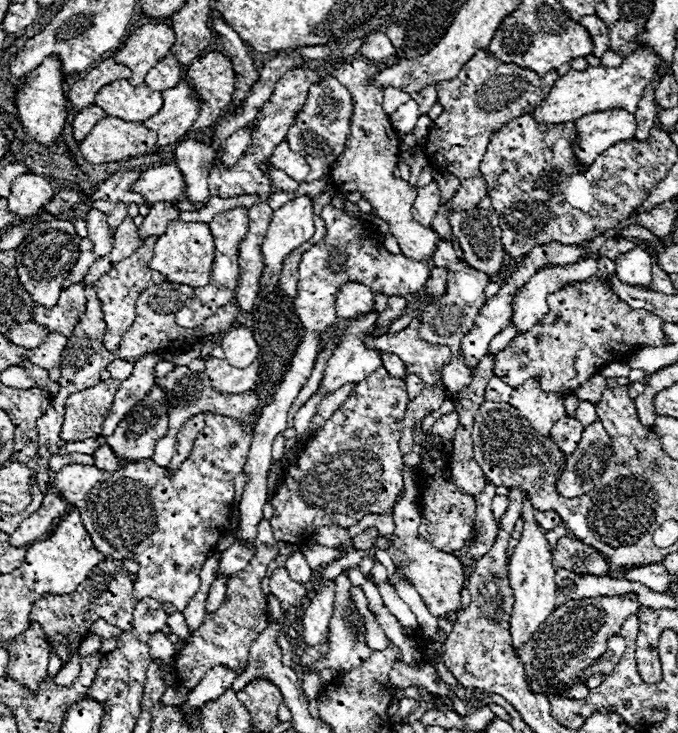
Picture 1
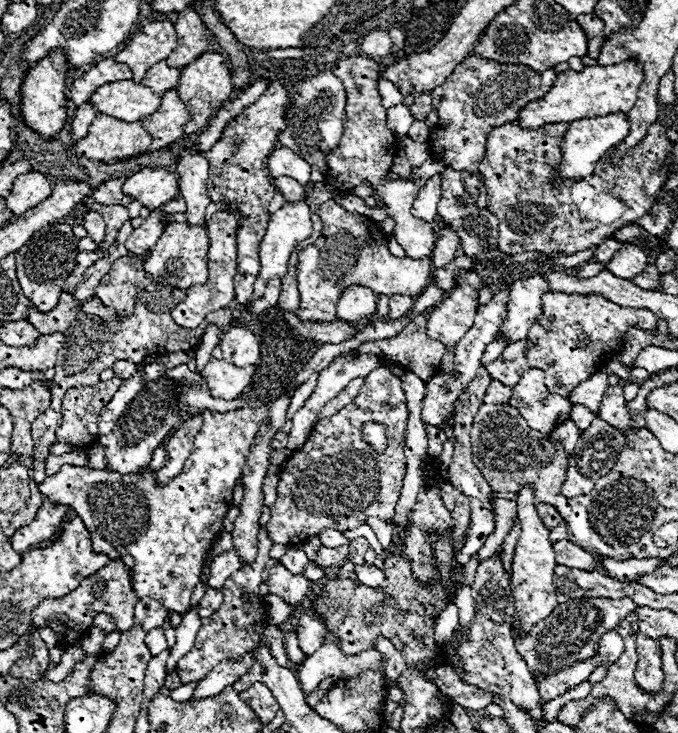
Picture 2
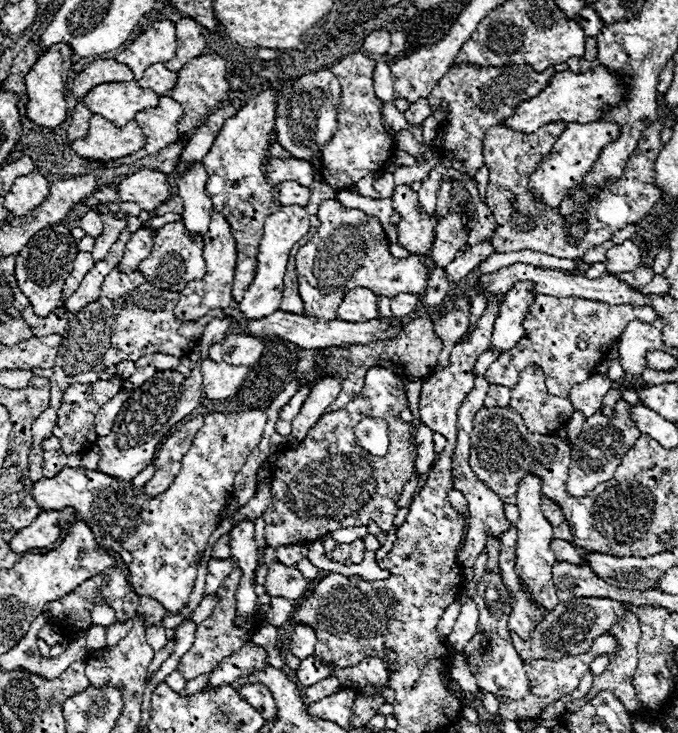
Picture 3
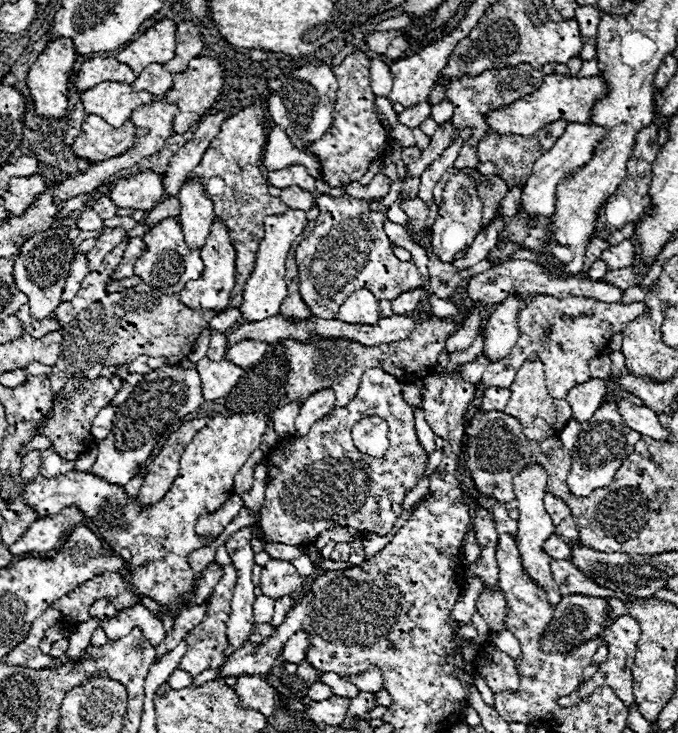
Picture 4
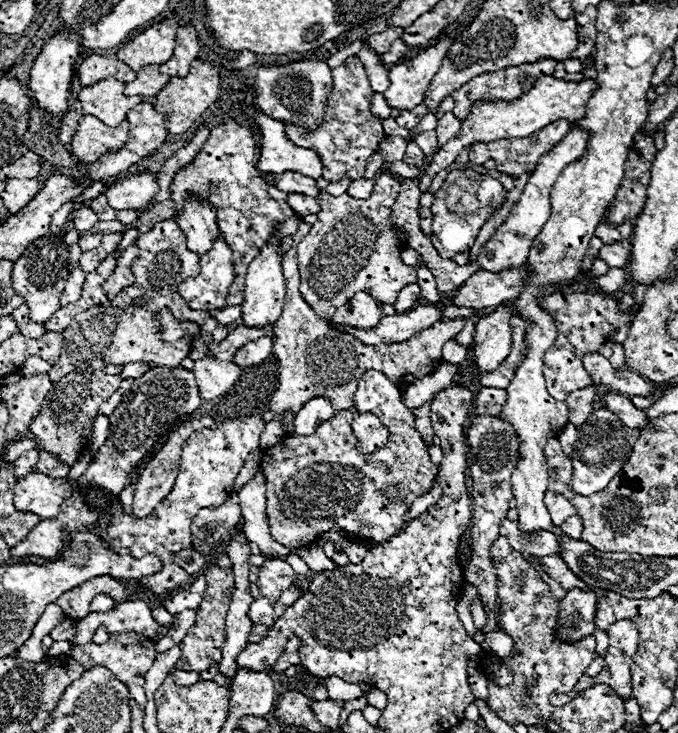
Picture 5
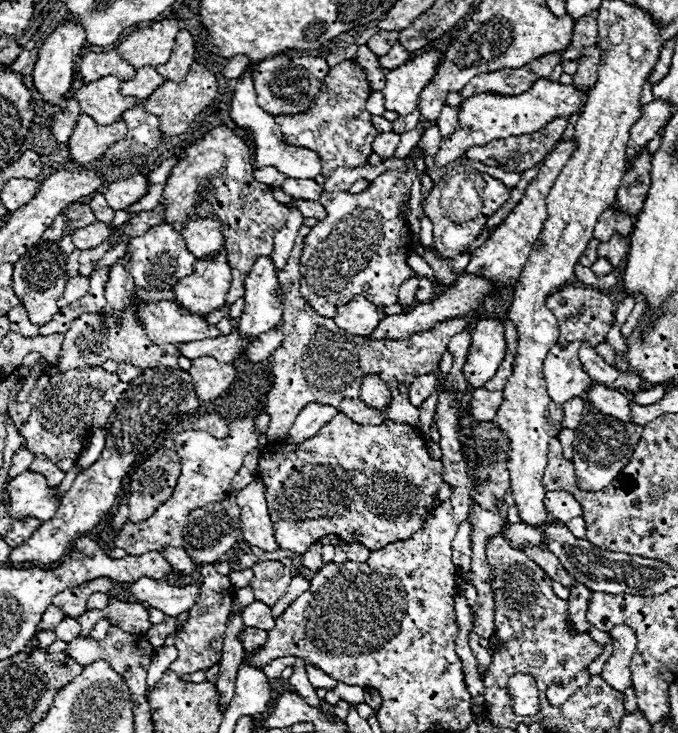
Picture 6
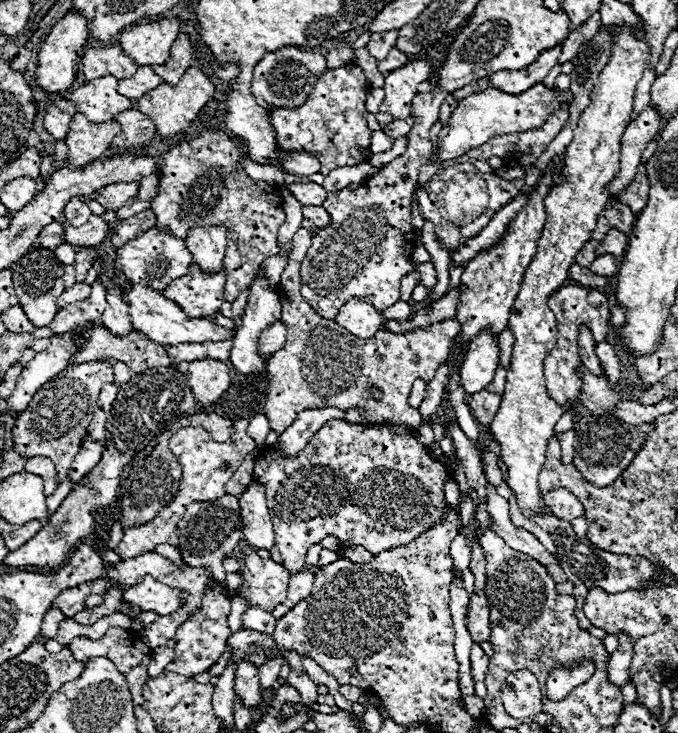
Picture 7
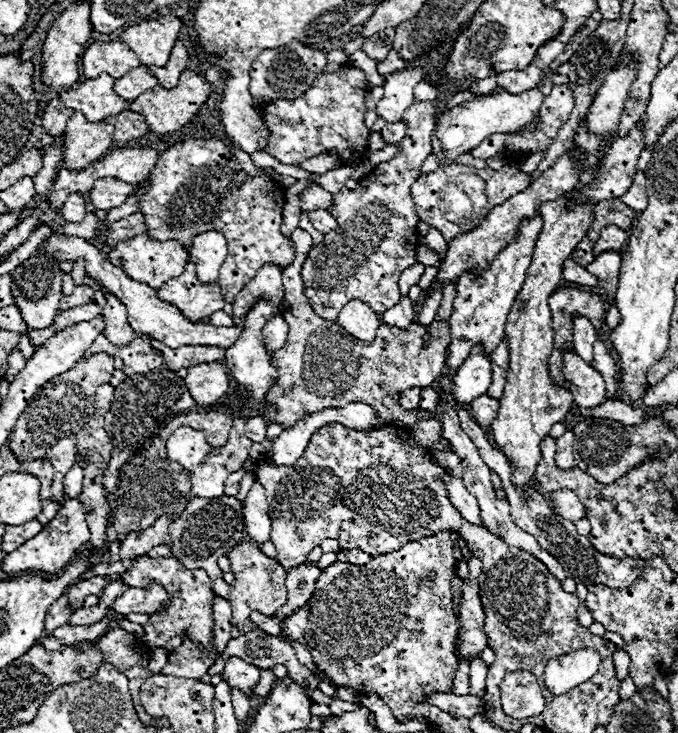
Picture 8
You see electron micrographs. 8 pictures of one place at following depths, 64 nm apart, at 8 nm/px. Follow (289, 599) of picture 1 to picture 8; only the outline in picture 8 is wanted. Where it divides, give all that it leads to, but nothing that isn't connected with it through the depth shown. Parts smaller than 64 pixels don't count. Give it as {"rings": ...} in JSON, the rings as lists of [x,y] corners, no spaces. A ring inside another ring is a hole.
{"rings":[[[240,542],[232,548],[232,552],[228,554],[230,560],[230,568],[234,574],[234,582],[230,584],[230,594],[226,596],[226,600],[232,606],[232,624],[238,626],[240,634],[252,632],[258,626],[252,626],[250,622],[250,614],[256,610],[264,616],[274,616],[276,610],[280,606],[286,604],[286,570],[270,556],[266,556],[256,542]]]}

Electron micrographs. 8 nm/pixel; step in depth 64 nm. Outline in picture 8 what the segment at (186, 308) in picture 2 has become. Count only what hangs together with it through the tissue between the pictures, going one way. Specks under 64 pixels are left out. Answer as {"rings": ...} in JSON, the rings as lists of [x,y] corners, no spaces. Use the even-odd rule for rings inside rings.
{"rings":[[[184,270],[182,276],[168,280],[162,288],[158,288],[158,298],[178,308],[190,322],[208,318],[212,312],[224,308],[220,286],[200,284],[196,270]]]}

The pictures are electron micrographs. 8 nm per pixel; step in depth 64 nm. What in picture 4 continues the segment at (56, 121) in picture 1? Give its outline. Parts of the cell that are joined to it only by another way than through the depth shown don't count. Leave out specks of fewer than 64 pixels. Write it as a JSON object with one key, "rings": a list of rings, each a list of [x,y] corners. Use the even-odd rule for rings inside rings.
{"rings":[[[58,38],[48,42],[46,50],[38,56],[38,60],[30,66],[26,84],[30,88],[30,96],[34,102],[34,112],[40,118],[62,118],[68,110],[68,82],[70,82],[70,72],[76,62],[76,46],[70,38]]]}

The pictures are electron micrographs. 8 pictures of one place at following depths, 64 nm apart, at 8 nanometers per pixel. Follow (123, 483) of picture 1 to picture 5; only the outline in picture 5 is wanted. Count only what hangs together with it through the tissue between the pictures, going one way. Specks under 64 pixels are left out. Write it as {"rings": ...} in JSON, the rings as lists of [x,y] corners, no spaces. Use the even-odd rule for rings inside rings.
{"rings":[[[242,416],[238,420],[222,420],[218,430],[198,430],[186,438],[182,444],[182,468],[178,474],[178,480],[166,496],[164,502],[158,504],[158,508],[146,516],[146,518],[134,518],[132,514],[122,514],[122,504],[118,498],[112,500],[112,504],[106,504],[100,494],[90,494],[88,502],[92,502],[96,508],[104,508],[104,514],[108,514],[108,538],[112,542],[112,548],[128,548],[134,558],[142,558],[148,552],[154,552],[156,556],[162,556],[162,572],[154,576],[140,578],[146,580],[146,586],[152,592],[172,592],[174,588],[186,588],[186,584],[192,584],[192,576],[186,574],[178,564],[174,564],[172,556],[178,550],[190,548],[190,524],[200,508],[218,508],[228,500],[232,494],[234,478],[238,476],[240,468],[244,466],[246,456],[258,448],[260,434],[264,430],[264,422],[260,416]],[[30,472],[14,484],[14,506],[20,512],[32,512],[42,520],[58,516],[58,508],[74,490],[76,480],[50,480],[44,474]]]}

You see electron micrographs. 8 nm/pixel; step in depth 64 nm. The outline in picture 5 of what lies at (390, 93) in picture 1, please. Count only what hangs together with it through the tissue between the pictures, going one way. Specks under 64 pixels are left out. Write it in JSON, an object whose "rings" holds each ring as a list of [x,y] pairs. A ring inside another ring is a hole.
{"rings":[[[366,44],[360,48],[358,56],[360,56],[362,64],[366,64],[366,72],[370,76],[370,86],[374,88],[374,92],[384,94],[386,88],[388,88],[388,84],[390,84],[388,82],[388,68],[380,62],[380,58],[374,52],[370,52],[366,48]]]}

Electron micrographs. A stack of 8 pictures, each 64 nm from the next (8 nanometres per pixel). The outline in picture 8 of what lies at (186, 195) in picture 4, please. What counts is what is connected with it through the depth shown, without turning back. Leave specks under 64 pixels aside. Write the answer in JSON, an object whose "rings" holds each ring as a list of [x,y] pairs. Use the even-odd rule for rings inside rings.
{"rings":[[[202,232],[194,236],[190,260],[196,264],[196,276],[202,284],[214,284],[218,270],[226,258],[226,238],[218,232]]]}

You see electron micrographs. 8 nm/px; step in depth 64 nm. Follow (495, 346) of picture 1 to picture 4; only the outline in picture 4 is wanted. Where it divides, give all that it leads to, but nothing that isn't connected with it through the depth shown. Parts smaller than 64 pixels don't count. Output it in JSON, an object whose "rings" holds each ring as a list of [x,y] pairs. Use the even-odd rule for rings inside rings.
{"rings":[[[478,358],[478,360],[474,360],[474,362],[466,364],[466,366],[462,366],[460,376],[462,376],[462,380],[466,380],[466,382],[470,382],[470,384],[476,384],[476,382],[480,380],[482,372],[486,370],[486,366],[488,366],[486,360],[484,360],[484,358]]]}

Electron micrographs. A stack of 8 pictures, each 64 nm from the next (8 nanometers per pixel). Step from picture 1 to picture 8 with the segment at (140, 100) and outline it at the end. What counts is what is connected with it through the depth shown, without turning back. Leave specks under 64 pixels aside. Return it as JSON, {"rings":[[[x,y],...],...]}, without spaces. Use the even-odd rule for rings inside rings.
{"rings":[[[108,74],[86,80],[68,92],[62,92],[58,100],[72,110],[78,110],[90,122],[100,122],[106,116],[116,116],[126,110],[126,100],[122,100],[114,90],[114,80]]]}

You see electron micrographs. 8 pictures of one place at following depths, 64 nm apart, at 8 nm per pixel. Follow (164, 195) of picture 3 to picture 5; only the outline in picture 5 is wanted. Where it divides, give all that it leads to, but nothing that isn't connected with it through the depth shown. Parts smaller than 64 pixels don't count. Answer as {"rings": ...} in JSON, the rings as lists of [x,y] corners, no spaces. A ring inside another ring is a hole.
{"rings":[[[134,174],[106,190],[108,204],[114,210],[146,210],[150,198],[158,192],[154,174]]]}

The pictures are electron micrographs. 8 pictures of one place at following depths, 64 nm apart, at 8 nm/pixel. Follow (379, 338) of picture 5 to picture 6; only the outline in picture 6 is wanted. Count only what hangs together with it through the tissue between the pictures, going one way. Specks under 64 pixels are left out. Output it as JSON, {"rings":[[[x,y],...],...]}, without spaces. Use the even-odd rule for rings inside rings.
{"rings":[[[462,276],[454,286],[446,288],[438,298],[434,298],[432,302],[426,302],[426,304],[418,304],[416,308],[412,308],[410,312],[406,314],[400,314],[400,316],[386,316],[382,320],[382,324],[378,324],[378,328],[374,330],[374,336],[370,338],[388,338],[388,340],[400,340],[400,338],[406,338],[406,336],[412,336],[416,332],[424,332],[424,330],[430,330],[436,322],[442,322],[442,320],[450,320],[450,318],[458,318],[462,314],[466,314],[468,310],[474,310],[478,308],[478,304],[482,302],[482,298],[490,292],[492,284],[488,280],[482,280],[482,278],[474,278],[474,276]]]}

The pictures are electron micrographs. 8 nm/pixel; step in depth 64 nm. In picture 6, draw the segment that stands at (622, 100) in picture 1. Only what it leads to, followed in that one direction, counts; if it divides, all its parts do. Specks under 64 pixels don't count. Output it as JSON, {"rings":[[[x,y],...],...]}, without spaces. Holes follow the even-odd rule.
{"rings":[[[546,78],[538,80],[530,90],[522,92],[522,96],[502,96],[494,92],[482,92],[472,98],[466,98],[458,106],[456,130],[450,136],[440,140],[440,150],[438,150],[438,156],[434,158],[436,166],[446,166],[448,162],[464,156],[464,152],[470,146],[484,146],[498,138],[538,132],[554,118],[560,118],[560,116],[568,118],[574,112],[580,112],[584,102],[586,102],[586,94],[582,94],[574,86],[562,86],[558,82],[548,82]]]}

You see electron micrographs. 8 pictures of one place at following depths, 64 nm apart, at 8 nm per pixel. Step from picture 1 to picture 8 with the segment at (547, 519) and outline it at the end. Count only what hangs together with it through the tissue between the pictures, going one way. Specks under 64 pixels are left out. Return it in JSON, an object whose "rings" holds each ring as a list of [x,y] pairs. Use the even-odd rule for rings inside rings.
{"rings":[[[558,490],[558,492],[552,492],[550,494],[550,502],[554,504],[554,508],[558,510],[560,516],[566,516],[566,520],[580,520],[580,518],[586,518],[586,508],[584,504],[578,500],[578,496],[572,492],[572,490]]]}

